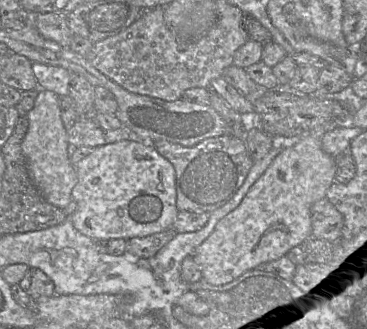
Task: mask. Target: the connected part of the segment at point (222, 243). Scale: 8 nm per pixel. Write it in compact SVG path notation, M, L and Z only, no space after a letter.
M311 130L298 142L284 148L268 168L249 188L240 204L221 218L212 233L195 250L193 258L200 266L202 280L214 286L222 286L259 265L277 260L293 247L312 235L311 206L326 197L327 190L335 181L337 161L322 149L325 130Z

